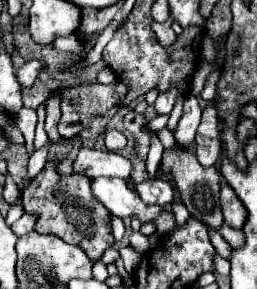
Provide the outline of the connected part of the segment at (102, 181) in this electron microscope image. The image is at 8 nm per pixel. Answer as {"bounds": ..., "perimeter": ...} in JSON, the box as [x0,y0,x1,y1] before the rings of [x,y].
{"bounds":[92,178,160,222],"perimeter":[[[94,178],[92,194],[112,214],[116,214],[120,218],[134,214],[142,222],[152,222],[160,212],[158,206],[152,206],[152,208],[144,206],[144,202],[134,196],[134,192],[126,186],[126,180],[122,180],[122,178]]]}

